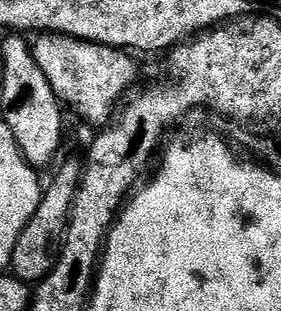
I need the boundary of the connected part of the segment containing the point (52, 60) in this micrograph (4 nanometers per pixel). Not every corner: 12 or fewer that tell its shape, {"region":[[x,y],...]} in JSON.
{"region":[[44,32],[38,68],[95,128],[140,74],[126,50]]}

